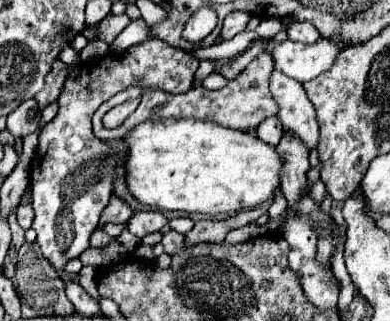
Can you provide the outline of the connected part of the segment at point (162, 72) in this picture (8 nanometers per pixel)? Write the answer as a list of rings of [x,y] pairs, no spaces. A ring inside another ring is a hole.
[[[151,38],[143,44],[131,46],[121,56],[107,56],[103,60],[97,60],[93,64],[81,66],[81,76],[77,80],[67,80],[65,88],[59,96],[59,114],[43,128],[39,136],[39,146],[35,160],[31,164],[31,184],[33,184],[33,230],[37,232],[37,244],[43,252],[43,256],[51,262],[51,266],[57,272],[65,270],[65,264],[73,258],[79,258],[89,248],[89,236],[99,224],[101,210],[107,206],[111,192],[113,192],[113,178],[117,168],[117,158],[111,154],[111,146],[107,146],[103,140],[99,140],[91,130],[91,118],[95,110],[115,96],[117,92],[129,88],[129,86],[141,86],[141,88],[161,88],[167,92],[183,92],[189,90],[195,78],[195,70],[199,66],[199,60],[183,50],[175,50],[173,46],[165,44],[163,40]]]

